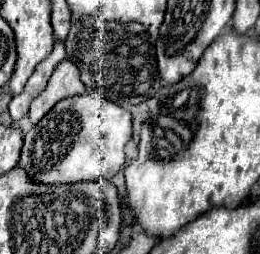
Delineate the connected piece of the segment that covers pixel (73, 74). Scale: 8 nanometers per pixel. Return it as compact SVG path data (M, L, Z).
M69 59L61 61L53 71L47 89L31 103L31 109L29 109L31 123L37 123L57 101L71 95L81 95L81 93L85 93L85 85L79 79L77 65L71 63Z

